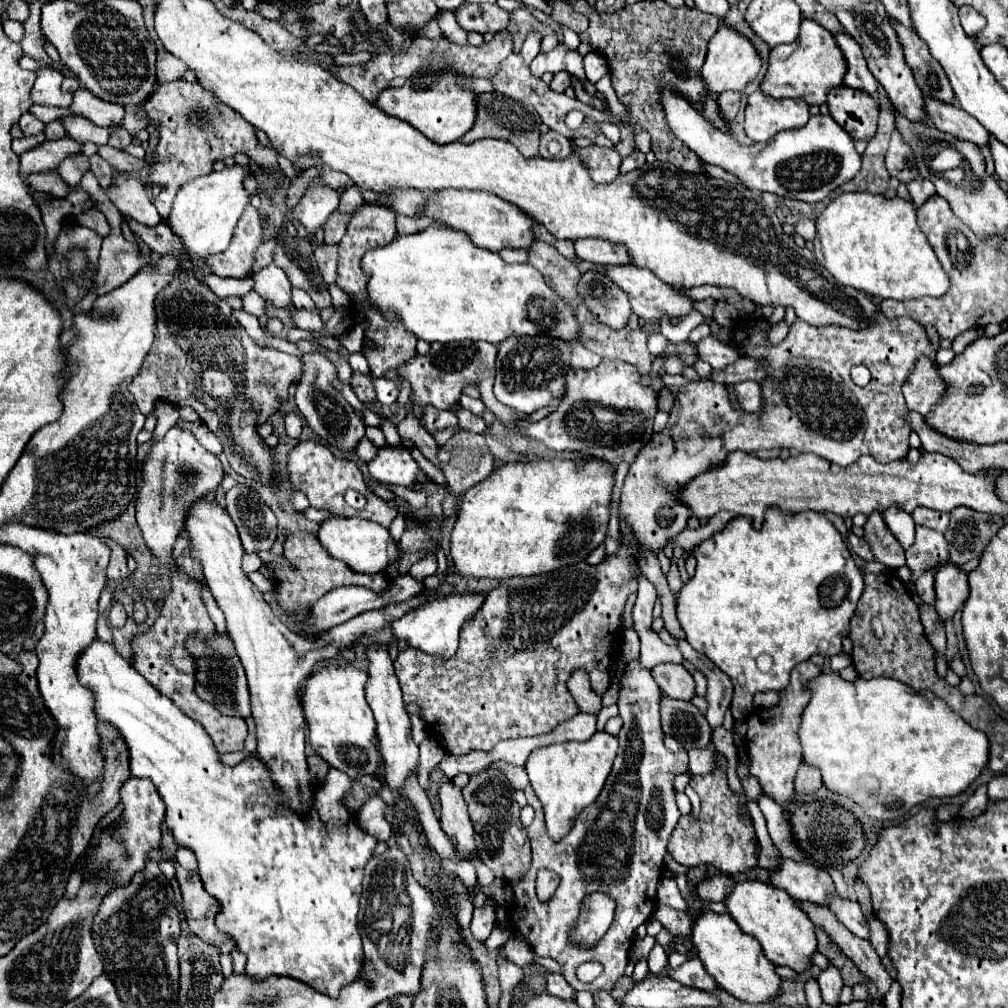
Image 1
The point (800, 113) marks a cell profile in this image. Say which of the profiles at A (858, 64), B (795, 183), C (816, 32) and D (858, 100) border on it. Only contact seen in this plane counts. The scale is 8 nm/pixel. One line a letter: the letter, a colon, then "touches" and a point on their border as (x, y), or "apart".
A: apart
B: touches (781, 131)
C: touches (784, 98)
D: apart

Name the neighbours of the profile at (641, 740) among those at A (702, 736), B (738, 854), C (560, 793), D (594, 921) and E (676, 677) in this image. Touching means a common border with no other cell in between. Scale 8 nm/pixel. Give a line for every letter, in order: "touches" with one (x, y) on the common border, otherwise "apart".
A: touches (659, 716)
B: touches (672, 834)
C: touches (582, 810)
D: touches (578, 918)
E: touches (656, 681)

